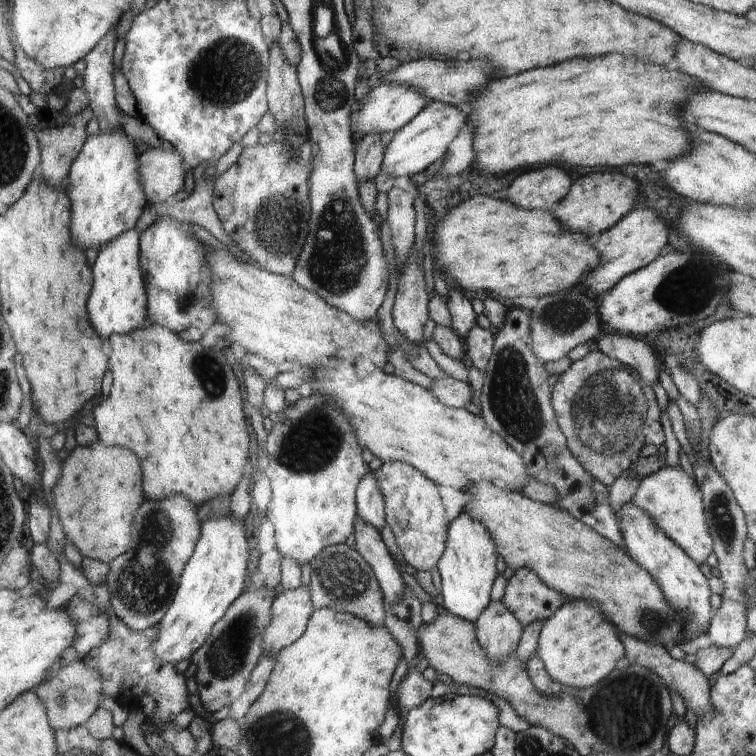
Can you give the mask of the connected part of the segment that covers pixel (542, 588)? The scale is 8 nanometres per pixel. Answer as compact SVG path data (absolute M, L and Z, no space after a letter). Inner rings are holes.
M520 567L507 580L502 602L517 619L527 624L544 622L567 602L567 598L552 589L531 568Z

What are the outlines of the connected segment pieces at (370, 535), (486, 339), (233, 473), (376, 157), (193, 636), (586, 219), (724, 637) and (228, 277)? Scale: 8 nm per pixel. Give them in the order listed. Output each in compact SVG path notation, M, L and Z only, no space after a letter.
M357 518L354 536L355 549L370 565L382 589L384 599L395 603L403 595L406 584L393 556L382 541L381 532L375 526Z
M474 325L463 339L466 358L480 372L484 372L493 351L494 330Z
M150 326L132 334L116 334L110 342L114 346L112 372L116 384L106 406L96 408L102 440L106 444L132 448L144 460L146 492L150 498L184 492L192 496L196 504L202 504L214 496L230 496L244 476L244 464L248 460L248 430L238 380L222 352L216 352L214 348L206 350L202 342L190 342L164 326Z
M368 133L361 142L354 145L355 172L361 179L374 179L381 172L385 146L380 141L380 133Z
M212 514L203 521L203 538L199 540L199 546L195 555L188 563L171 610L164 617L161 623L159 641L156 643L156 650L166 662L178 664L182 660L194 658L196 651L199 651L207 642L212 627L223 618L228 607L239 598L244 592L244 580L246 580L246 564L248 564L248 544L244 536L242 524L234 522L232 518L212 518Z
M614 169L612 172L597 171L594 174L579 176L571 194L549 210L567 231L584 233L587 238L607 231L622 220L638 200L638 182L620 172L620 169Z
M723 599L713 614L711 627L706 631L711 645L736 648L747 638L747 606L732 599Z
M223 247L212 251L209 265L213 270L213 309L217 312L218 321L224 321L224 324L230 327L230 334L227 336L230 342L240 344L247 352L274 365L284 361L296 361L308 368L324 366L332 359L366 360L381 369L388 362L388 352L391 348L378 320L356 320L342 309L328 304L317 292L305 289L292 276L282 276L268 272L256 264L242 262Z

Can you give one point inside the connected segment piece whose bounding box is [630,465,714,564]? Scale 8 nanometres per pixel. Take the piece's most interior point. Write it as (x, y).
(669, 495)

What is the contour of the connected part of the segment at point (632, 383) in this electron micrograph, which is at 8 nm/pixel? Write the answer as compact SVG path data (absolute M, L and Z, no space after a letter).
M590 351L582 359L572 362L558 377L551 396L559 427L567 437L567 444L580 464L604 483L608 488L632 464L640 460L640 450L647 444L660 446L664 443L664 433L660 426L660 410L654 398L654 391L634 370L611 359L602 351Z

